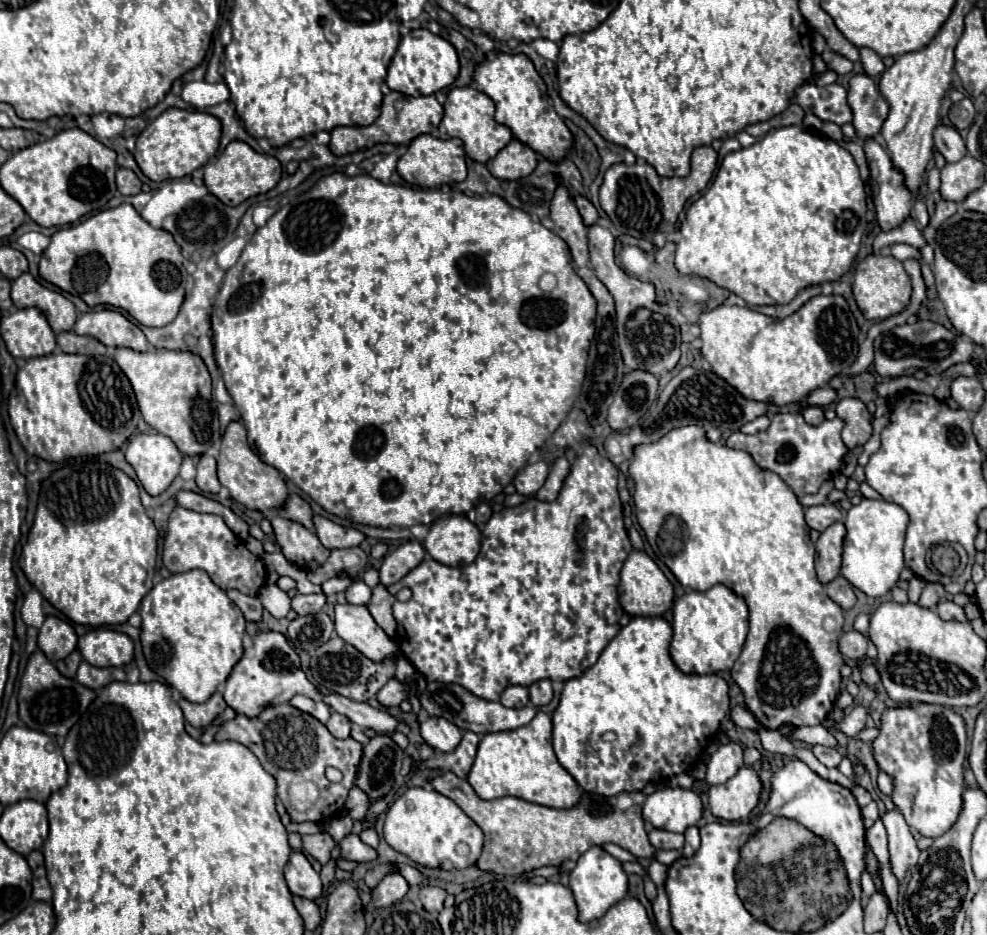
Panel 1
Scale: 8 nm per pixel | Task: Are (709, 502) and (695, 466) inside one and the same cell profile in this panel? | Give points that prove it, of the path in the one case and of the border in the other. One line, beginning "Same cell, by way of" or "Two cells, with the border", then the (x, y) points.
Same cell, by way of (712, 480)

